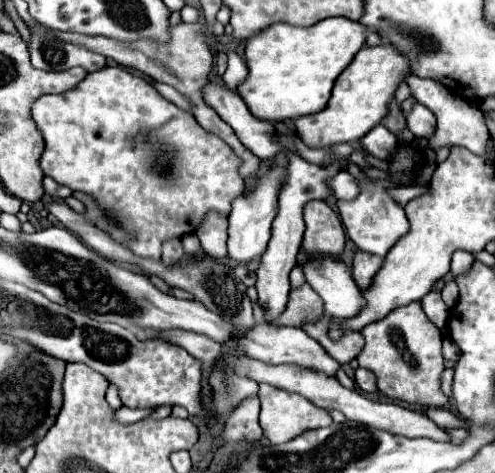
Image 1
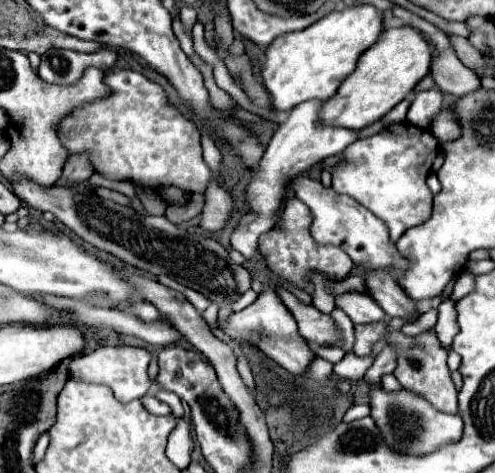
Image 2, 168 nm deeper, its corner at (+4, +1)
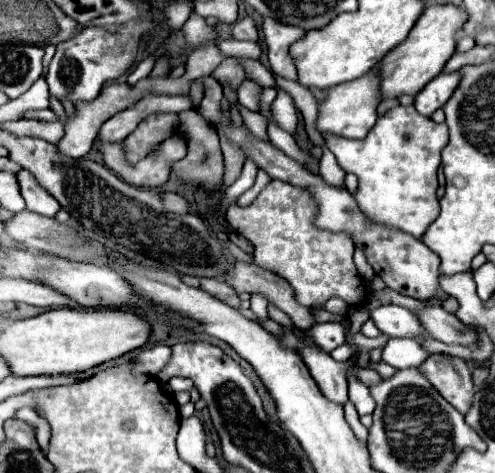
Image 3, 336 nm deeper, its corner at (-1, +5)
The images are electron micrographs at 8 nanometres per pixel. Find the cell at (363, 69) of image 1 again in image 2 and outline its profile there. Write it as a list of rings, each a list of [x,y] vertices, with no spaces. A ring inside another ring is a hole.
[[[413,26],[389,28],[381,34],[379,42],[361,54],[357,68],[343,84],[337,94],[329,98],[321,110],[321,118],[333,126],[345,126],[351,130],[361,130],[379,118],[383,118],[393,106],[407,98],[419,80],[429,74],[431,68],[431,44],[425,40],[423,32]]]

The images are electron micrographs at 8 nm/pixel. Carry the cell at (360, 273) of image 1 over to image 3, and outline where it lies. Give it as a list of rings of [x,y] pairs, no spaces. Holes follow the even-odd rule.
[[[426,302],[424,308],[414,312],[426,332],[446,344],[474,344],[476,332],[468,330],[454,314],[448,314],[442,306],[434,306]]]

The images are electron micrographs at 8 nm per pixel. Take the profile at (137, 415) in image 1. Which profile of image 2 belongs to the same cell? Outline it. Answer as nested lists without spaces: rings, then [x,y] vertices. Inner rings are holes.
[[[151,394],[143,396],[141,400],[143,400],[145,408],[147,408],[151,414],[161,414],[161,416],[167,416],[167,414],[171,414],[171,408],[169,408],[165,402],[161,402],[161,400],[157,400],[155,396],[151,396]]]

